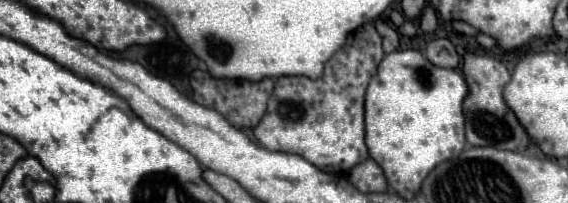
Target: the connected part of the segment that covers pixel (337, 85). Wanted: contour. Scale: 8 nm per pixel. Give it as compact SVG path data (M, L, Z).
M365 23L355 29L347 43L327 61L323 77L311 81L307 77L279 77L275 89L269 97L269 107L259 125L253 129L257 141L269 151L285 151L305 157L309 163L315 163L319 169L329 173L347 173L351 167L369 159L365 145L365 123L363 123L363 99L371 77L377 73L377 67L383 59L381 37L375 31L373 23Z

